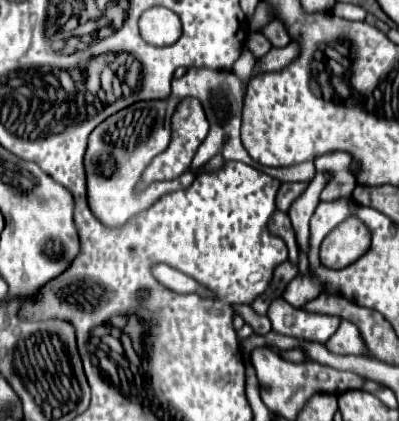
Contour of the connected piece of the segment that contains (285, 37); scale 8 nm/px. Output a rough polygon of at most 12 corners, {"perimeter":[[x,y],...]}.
{"perimeter":[[279,19],[261,33],[273,47],[285,47],[291,41],[287,27]]}

